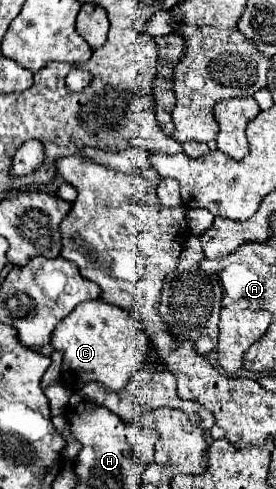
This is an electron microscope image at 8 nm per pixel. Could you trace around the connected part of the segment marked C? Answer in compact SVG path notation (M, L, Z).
M101 300L81 302L73 312L61 320L53 332L53 348L63 350L63 382L77 390L89 382L101 382L111 392L121 392L129 386L129 378L145 368L149 350L149 338L133 316L113 304Z

